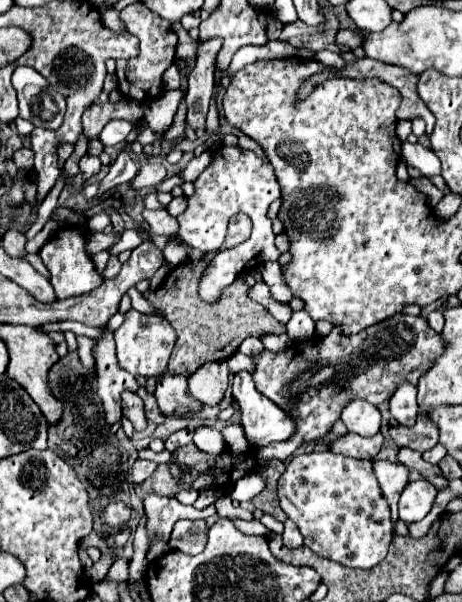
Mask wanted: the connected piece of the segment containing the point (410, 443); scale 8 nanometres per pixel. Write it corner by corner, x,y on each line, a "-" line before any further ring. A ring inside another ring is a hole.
419,411
415,427
409,429
403,425
393,425
389,429
389,435
399,447
409,447
419,453
425,453
437,445
439,427
429,419
429,415
425,411

